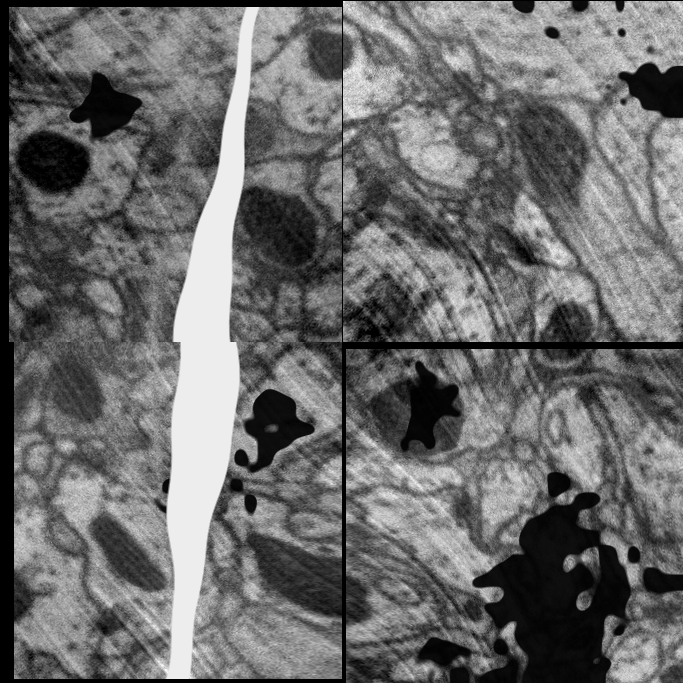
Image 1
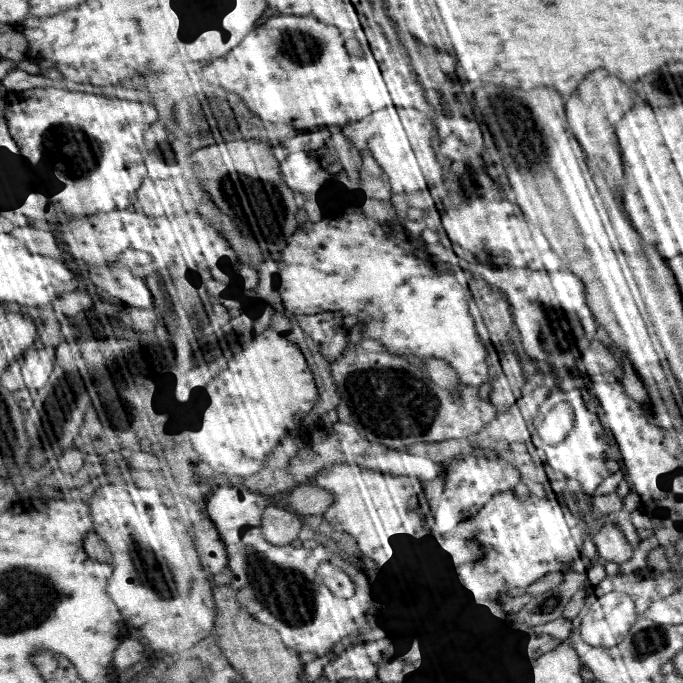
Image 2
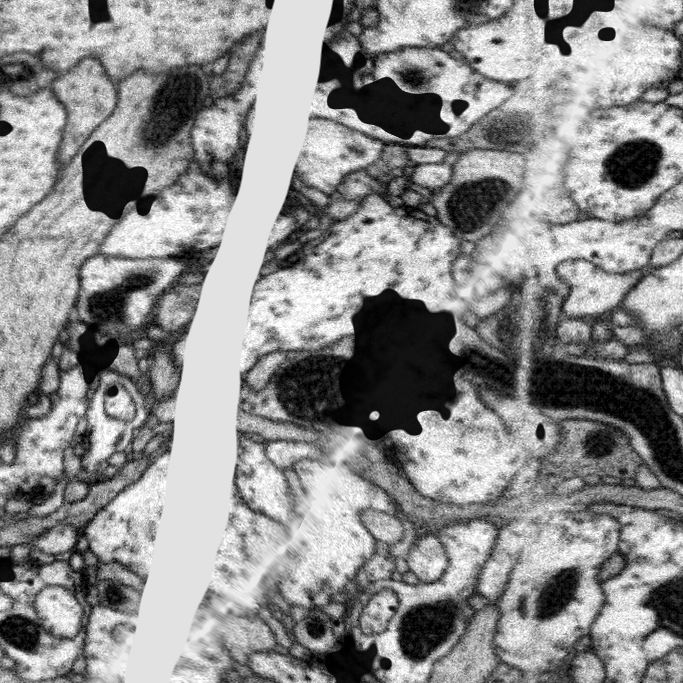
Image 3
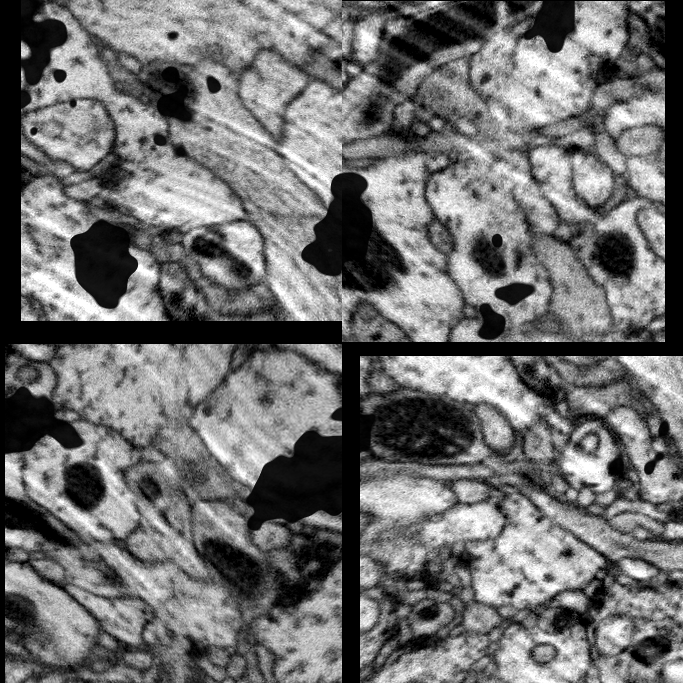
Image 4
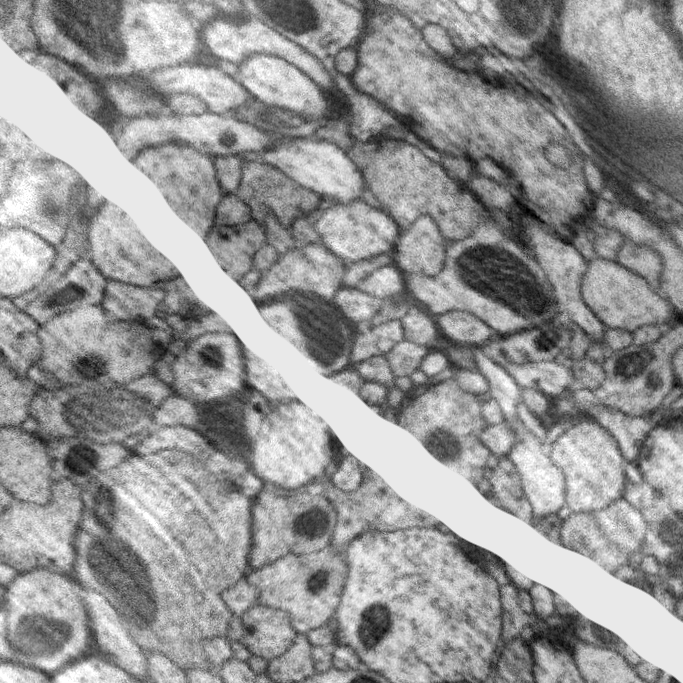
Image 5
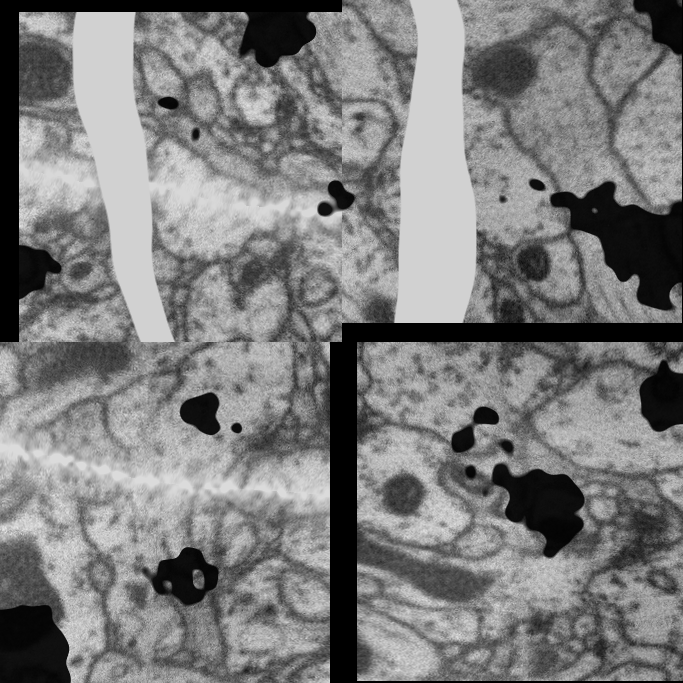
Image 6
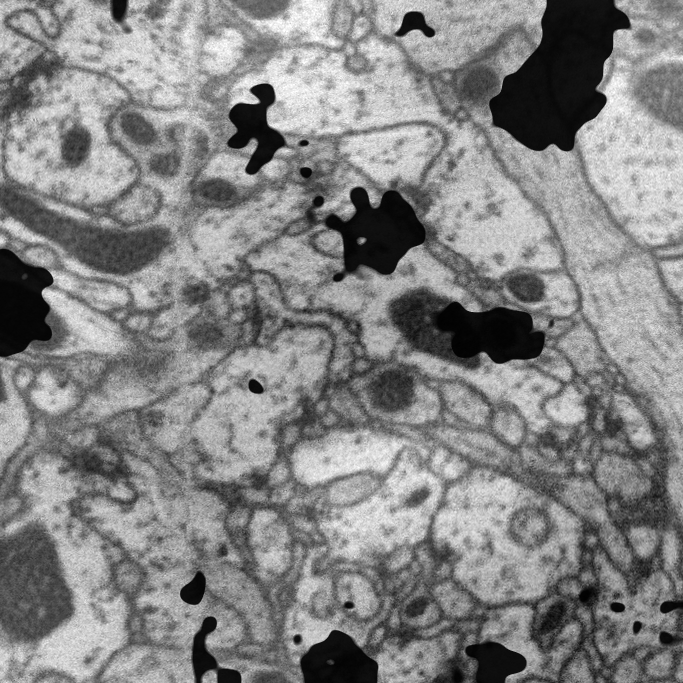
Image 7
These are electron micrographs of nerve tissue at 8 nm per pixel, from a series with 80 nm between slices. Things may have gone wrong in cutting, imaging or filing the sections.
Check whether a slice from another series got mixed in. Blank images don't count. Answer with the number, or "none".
5

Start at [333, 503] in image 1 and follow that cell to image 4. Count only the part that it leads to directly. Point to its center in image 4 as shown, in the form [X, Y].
[644, 140]

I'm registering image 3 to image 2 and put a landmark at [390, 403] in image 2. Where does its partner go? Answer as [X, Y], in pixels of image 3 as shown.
[319, 389]

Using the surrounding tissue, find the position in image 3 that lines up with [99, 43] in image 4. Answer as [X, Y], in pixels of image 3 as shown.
[252, 40]

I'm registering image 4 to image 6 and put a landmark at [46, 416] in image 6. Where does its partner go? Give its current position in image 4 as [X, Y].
[410, 83]

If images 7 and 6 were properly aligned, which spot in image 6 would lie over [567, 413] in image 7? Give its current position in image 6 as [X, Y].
[261, 106]

